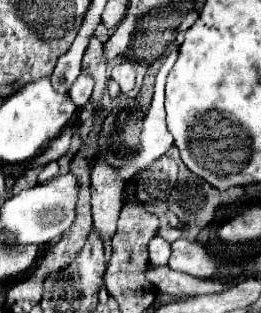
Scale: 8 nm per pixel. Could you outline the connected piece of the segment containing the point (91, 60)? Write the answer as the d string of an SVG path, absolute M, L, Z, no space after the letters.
M90 38L90 44L88 44L88 50L84 54L84 60L82 60L82 66L86 68L86 72L90 72L96 80L96 86L94 86L94 94L92 94L92 100L96 104L102 104L102 90L106 86L106 64L104 64L104 54L102 54L102 42L98 38Z

